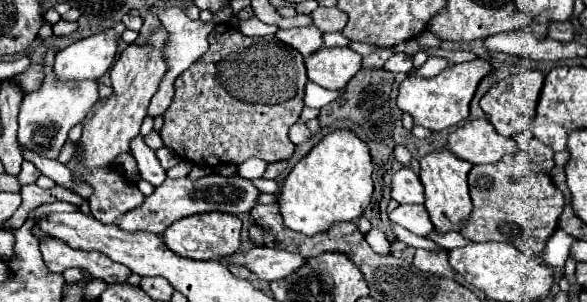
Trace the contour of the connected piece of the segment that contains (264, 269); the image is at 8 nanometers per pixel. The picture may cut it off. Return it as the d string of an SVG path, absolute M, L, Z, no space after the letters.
M252 247L246 253L236 253L230 257L220 259L224 265L244 265L250 269L258 279L264 281L276 281L284 279L298 267L306 263L306 257L300 257L300 253L288 253L282 249L268 249L268 247Z

